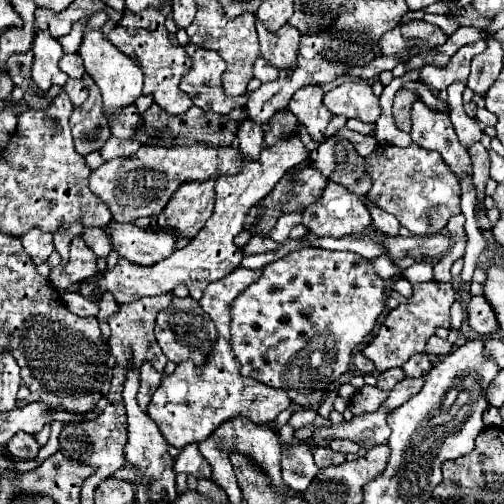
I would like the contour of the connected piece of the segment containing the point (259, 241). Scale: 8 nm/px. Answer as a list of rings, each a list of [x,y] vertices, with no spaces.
[[[253,235],[248,244],[241,250],[244,255],[254,255],[277,250],[282,244],[274,242],[270,237]]]

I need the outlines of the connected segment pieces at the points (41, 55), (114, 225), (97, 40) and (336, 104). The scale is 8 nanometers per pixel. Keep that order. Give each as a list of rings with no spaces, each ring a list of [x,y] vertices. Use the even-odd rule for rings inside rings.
[[[38,34],[32,46],[34,52],[34,64],[32,64],[32,80],[34,84],[46,94],[50,86],[58,84],[64,86],[68,76],[58,70],[58,60],[62,58],[62,46],[58,40],[54,40],[50,34]]]
[[[110,220],[104,230],[110,236],[112,250],[116,250],[122,258],[128,258],[130,262],[142,266],[152,266],[164,260],[172,254],[172,246],[176,244],[176,238],[172,234],[144,230],[134,224],[120,224],[114,220]]]
[[[86,30],[82,36],[78,54],[84,60],[86,74],[92,76],[92,80],[102,92],[106,118],[114,116],[118,110],[132,104],[142,94],[142,70],[126,54],[122,54],[114,44],[110,44],[110,40],[104,40],[102,30]]]
[[[344,82],[324,94],[324,106],[332,114],[358,118],[362,122],[376,122],[380,116],[378,98],[372,94],[370,84]]]

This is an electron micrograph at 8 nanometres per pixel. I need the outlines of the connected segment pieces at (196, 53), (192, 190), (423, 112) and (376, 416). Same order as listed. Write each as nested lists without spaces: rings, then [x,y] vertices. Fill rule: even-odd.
[[[194,44],[186,46],[188,56],[192,58],[192,70],[182,78],[180,90],[186,92],[194,106],[208,106],[218,114],[228,114],[232,108],[246,106],[246,96],[230,98],[222,88],[222,74],[226,70],[226,62],[214,50],[204,50]]]
[[[214,178],[210,182],[188,182],[174,192],[166,210],[150,218],[152,228],[170,228],[176,238],[194,238],[212,216]]]
[[[422,100],[412,106],[412,140],[426,148],[442,154],[450,172],[462,180],[464,174],[472,174],[472,162],[466,148],[458,142],[454,126],[448,114],[432,112]]]
[[[380,406],[376,412],[356,416],[352,422],[342,422],[342,424],[330,426],[330,428],[322,428],[306,444],[316,448],[316,446],[328,446],[336,438],[348,438],[348,440],[354,440],[358,446],[370,450],[370,448],[374,448],[374,446],[388,440],[386,416],[390,412],[392,410]]]

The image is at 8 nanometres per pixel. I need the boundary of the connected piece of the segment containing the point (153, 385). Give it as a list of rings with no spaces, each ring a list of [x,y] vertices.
[[[146,360],[146,362],[140,366],[140,392],[138,392],[138,404],[140,404],[142,410],[148,408],[150,398],[152,398],[154,390],[158,388],[160,380],[162,380],[162,374],[156,372],[156,370],[152,368],[152,364]]]

